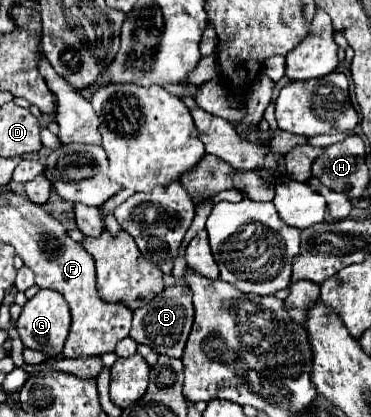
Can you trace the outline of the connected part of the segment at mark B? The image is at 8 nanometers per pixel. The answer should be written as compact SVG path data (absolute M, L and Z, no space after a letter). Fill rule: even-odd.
M174 285L160 291L152 301L148 301L144 307L138 307L134 311L130 337L136 343L144 343L152 347L156 353L164 353L168 357L180 359L184 351L184 343L188 339L188 333L192 329L194 321L194 305L192 305L192 289L188 285Z

